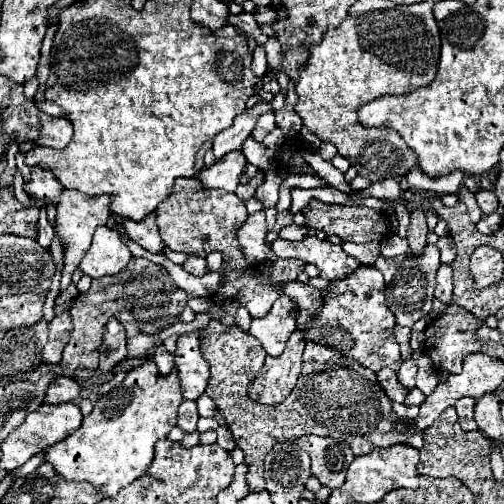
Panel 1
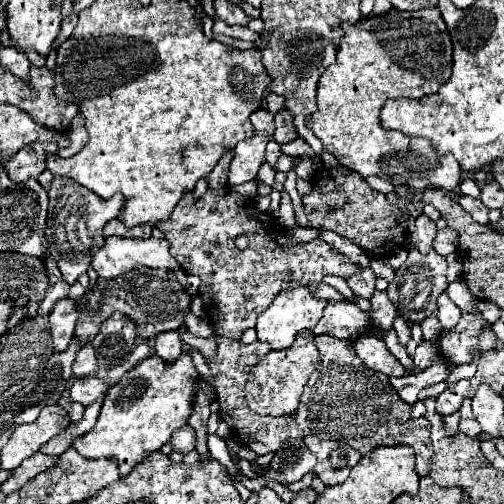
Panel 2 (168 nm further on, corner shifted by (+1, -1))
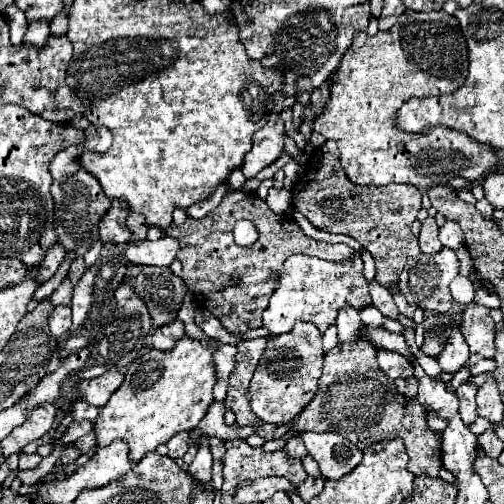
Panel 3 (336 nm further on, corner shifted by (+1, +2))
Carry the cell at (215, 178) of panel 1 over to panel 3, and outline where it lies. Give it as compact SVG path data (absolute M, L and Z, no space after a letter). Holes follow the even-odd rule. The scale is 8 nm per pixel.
M278 113L268 114L268 123L258 129L252 137L252 149L246 153L244 163L242 163L242 173L246 179L256 177L264 167L274 163L274 159L282 153L284 149L284 123L278 117Z

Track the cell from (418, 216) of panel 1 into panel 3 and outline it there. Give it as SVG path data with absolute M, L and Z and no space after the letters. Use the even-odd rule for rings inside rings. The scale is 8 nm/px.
M428 217L428 219L422 221L418 241L420 241L422 253L428 253L428 255L434 255L434 253L438 253L442 249L442 243L438 239L438 225L436 225L434 217Z

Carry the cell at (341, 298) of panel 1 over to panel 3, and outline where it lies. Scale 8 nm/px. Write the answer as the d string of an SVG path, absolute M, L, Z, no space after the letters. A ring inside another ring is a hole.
M378 349L378 367L394 381L398 377L410 377L414 373L412 363L400 355L400 353L392 353L392 351L382 351Z

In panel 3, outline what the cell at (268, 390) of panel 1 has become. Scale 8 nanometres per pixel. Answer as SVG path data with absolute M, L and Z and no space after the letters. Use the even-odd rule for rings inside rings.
M298 321L290 333L270 337L250 381L252 411L266 423L284 425L292 421L316 393L318 377L322 375L322 359L322 333L312 323Z

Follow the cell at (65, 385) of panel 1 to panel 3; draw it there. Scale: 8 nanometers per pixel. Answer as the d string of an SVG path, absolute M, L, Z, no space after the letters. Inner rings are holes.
M106 371L100 377L78 381L76 387L80 393L80 401L84 401L88 405L104 407L106 401L110 399L110 395L122 385L122 379L124 379L124 375L120 371Z

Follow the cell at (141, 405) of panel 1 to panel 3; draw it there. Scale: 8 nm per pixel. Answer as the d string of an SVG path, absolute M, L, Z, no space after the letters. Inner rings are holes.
M182 337L172 351L152 349L128 365L124 383L102 407L94 423L96 445L108 447L114 439L122 439L130 447L128 457L138 461L160 443L168 443L172 435L192 431L214 401L212 387L216 373L212 367L212 351L212 347L202 347L196 339Z

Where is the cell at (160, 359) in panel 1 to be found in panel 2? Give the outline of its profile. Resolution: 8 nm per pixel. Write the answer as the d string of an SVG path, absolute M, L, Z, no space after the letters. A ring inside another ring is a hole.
M172 330L172 332L164 332L164 334L158 334L156 340L154 340L154 352L170 362L170 360L176 360L180 354L182 354L182 342L180 342L180 332L178 330Z

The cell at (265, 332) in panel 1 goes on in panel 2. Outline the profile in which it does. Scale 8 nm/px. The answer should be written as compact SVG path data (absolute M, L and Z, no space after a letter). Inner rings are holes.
M292 286L294 290L282 290L274 302L268 306L268 310L264 310L258 316L258 324L256 324L256 332L258 332L258 340L268 342L272 350L284 350L290 348L296 334L300 330L308 330L314 328L318 324L318 320L322 318L322 312L326 308L326 300L316 298L312 294L312 290L308 286Z

